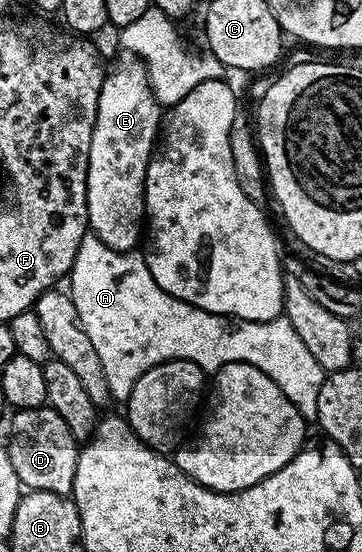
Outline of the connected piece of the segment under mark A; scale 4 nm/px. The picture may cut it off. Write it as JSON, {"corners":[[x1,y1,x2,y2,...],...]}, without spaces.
{"corners":[[90,232,81,240,81,248,69,275,70,282,69,293,77,308,79,322,101,359,111,398,119,401,119,404,126,403,133,392,133,384,137,384,145,371,162,362,172,362,178,358,189,360,204,372,218,372,225,364,248,362,253,364,253,368,261,368,261,372,265,372,265,376,269,376,269,380,273,380,277,388,285,392,304,420,317,419,317,396,321,392,325,371,321,364,317,364,317,360,313,360,313,352,301,344,301,336,293,332,293,324,289,324,285,316,268,322,244,322,238,318,228,318,225,314,205,312,193,304,177,300,162,290,157,280,153,280,142,253,109,248]]}

